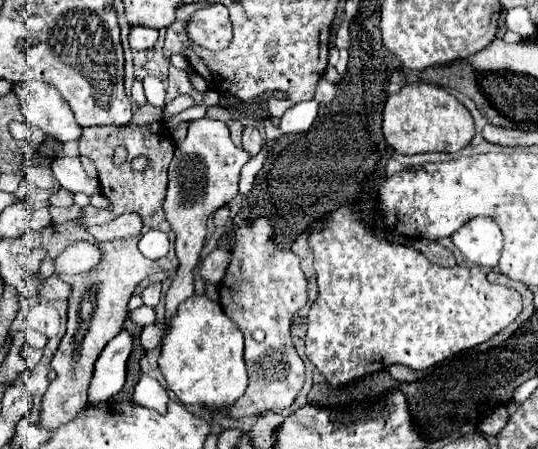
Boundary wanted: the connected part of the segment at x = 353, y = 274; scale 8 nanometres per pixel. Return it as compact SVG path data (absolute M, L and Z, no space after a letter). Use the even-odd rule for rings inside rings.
M340 208L336 212L330 214L328 224L324 226L324 230L320 232L310 232L310 248L314 252L314 270L316 270L316 278L318 278L318 298L314 300L310 314L308 314L308 332L306 332L306 356L310 358L310 362L324 374L324 378L328 380L332 390L340 390L360 378L364 378L366 374L378 372L378 370L386 370L392 364L404 364L410 366L414 370L424 370L434 366L436 362L442 362L451 358L456 352L474 348L486 340L490 340L494 334L498 334L500 330L504 330L522 310L522 300L520 294L514 288L502 286L502 284L492 284L486 278L486 272L478 266L454 266L454 268L442 268L436 266L432 262L426 260L426 256L422 256L420 252L416 252L414 248L402 246L402 244L390 244L390 242L380 242L374 238L372 230L360 220L358 214L354 214L350 208Z

